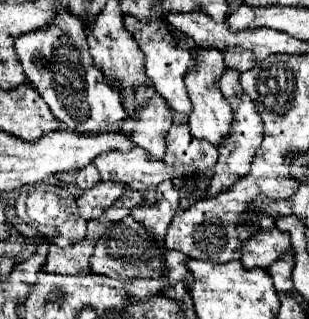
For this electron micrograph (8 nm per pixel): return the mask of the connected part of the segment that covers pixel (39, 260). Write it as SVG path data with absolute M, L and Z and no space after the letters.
M45 240L43 244L39 244L39 246L37 246L37 252L35 252L31 258L27 258L27 260L25 260L25 266L29 266L29 268L25 268L25 270L39 272L39 268L45 264L47 252L49 252L49 242Z

